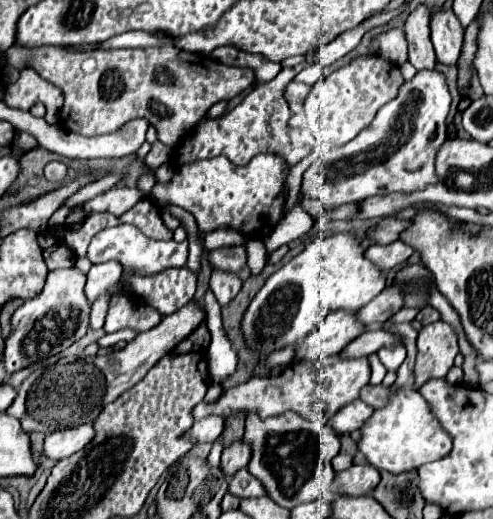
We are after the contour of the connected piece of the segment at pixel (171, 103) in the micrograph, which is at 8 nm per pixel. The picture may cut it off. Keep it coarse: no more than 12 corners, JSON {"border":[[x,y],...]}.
{"border":[[172,44],[20,48],[82,136],[176,148],[256,76]]}

